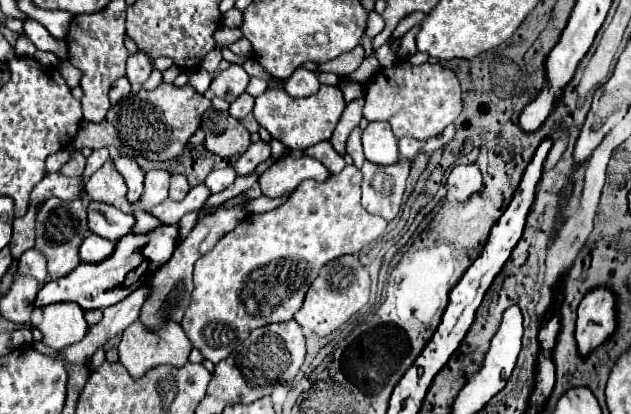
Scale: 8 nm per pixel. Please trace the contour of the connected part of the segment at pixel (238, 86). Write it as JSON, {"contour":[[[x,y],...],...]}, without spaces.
{"contour":[[[230,65],[226,71],[222,71],[216,79],[212,79],[210,89],[214,91],[216,97],[226,99],[232,103],[238,95],[242,95],[248,87],[248,73],[240,65]]]}

